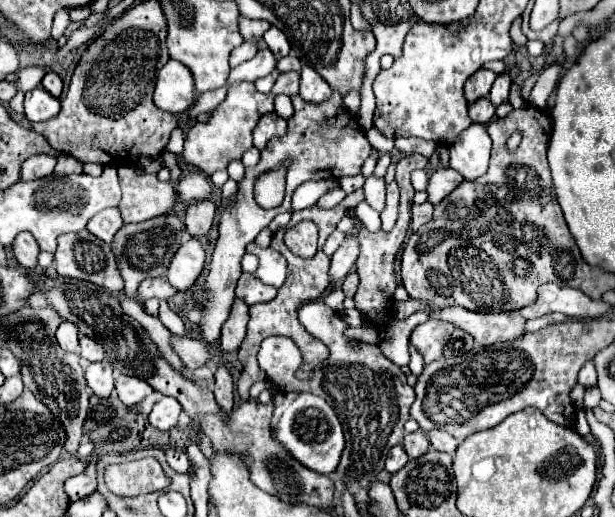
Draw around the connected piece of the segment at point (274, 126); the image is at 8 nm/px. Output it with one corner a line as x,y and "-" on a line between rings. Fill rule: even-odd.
276,112
266,114
266,118
260,118
258,126
254,128
254,146
258,150
264,150
272,138
284,136
284,134
286,134
286,120
280,118

